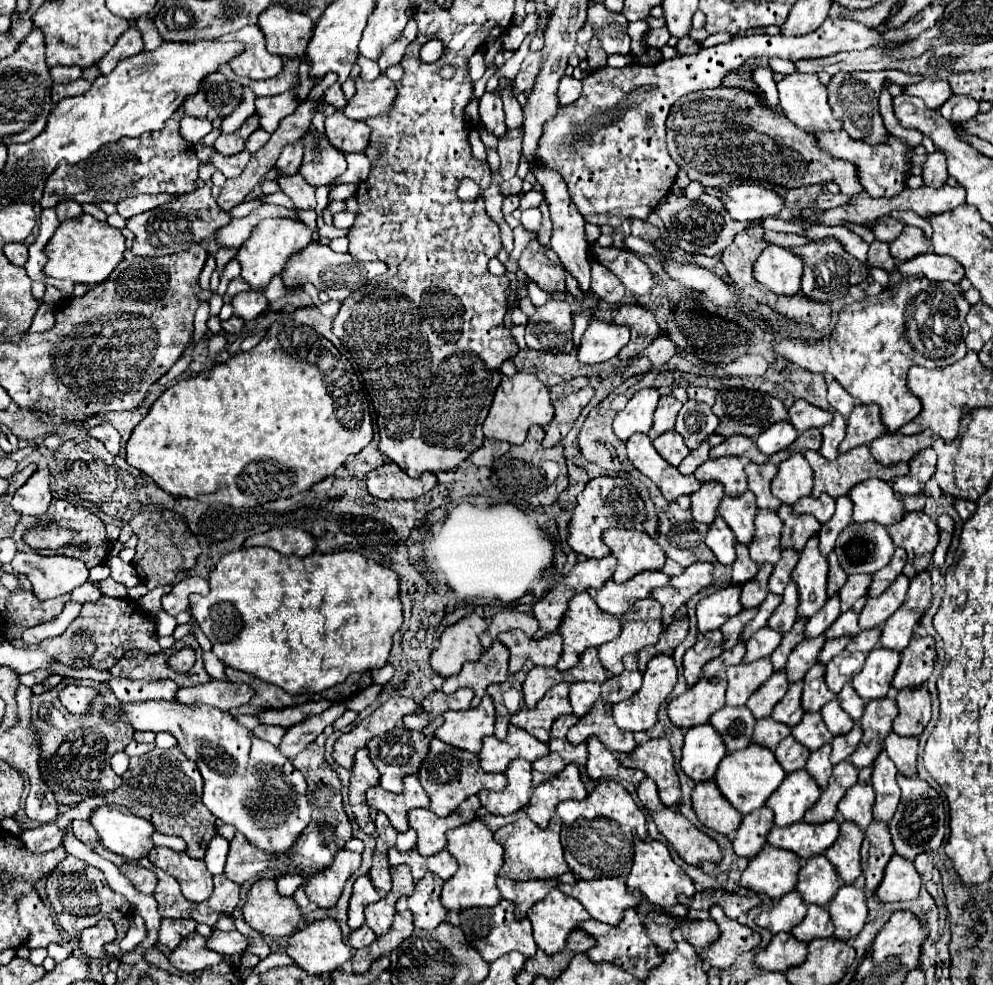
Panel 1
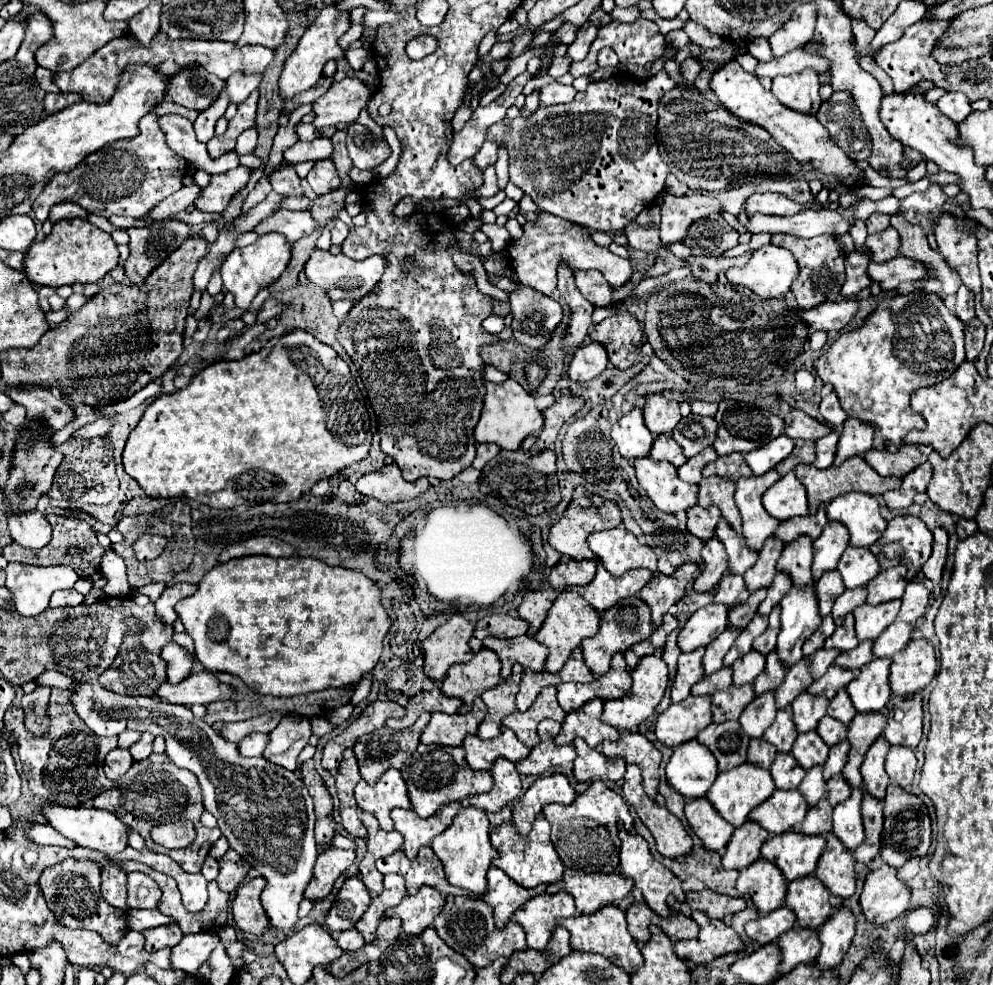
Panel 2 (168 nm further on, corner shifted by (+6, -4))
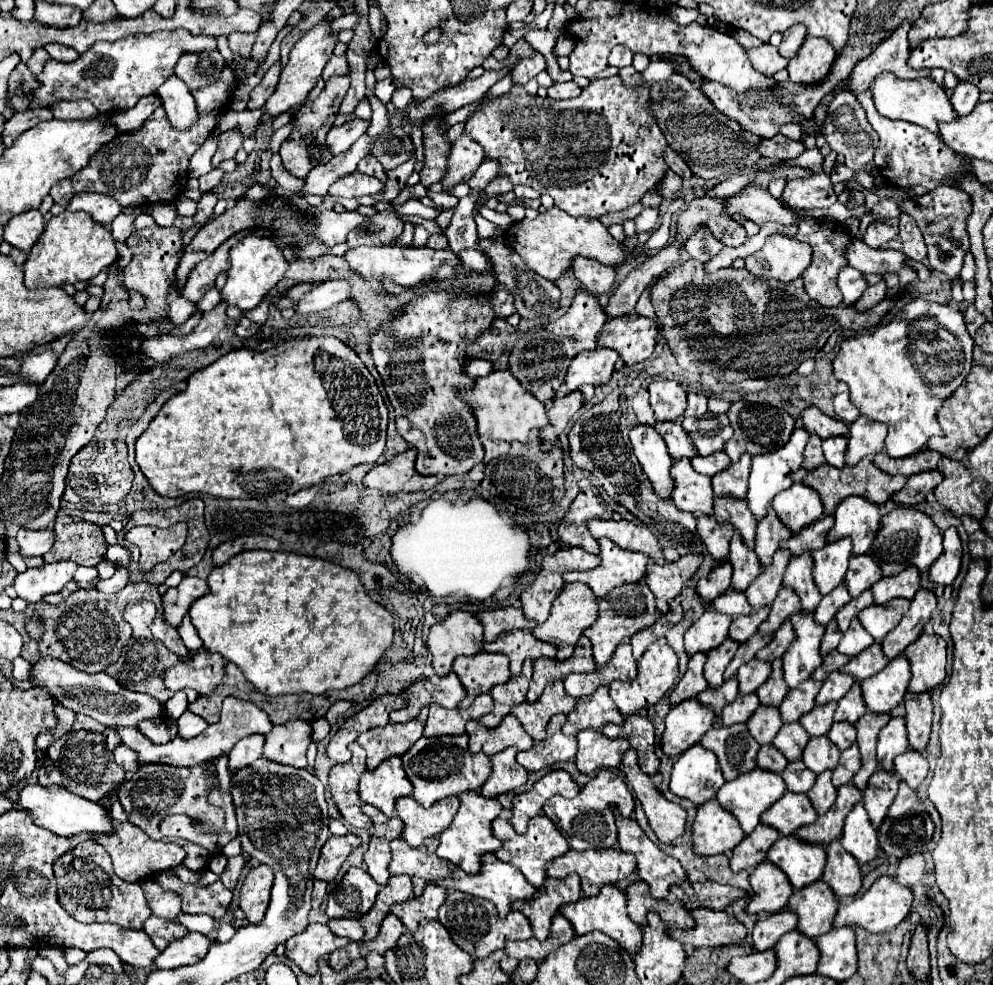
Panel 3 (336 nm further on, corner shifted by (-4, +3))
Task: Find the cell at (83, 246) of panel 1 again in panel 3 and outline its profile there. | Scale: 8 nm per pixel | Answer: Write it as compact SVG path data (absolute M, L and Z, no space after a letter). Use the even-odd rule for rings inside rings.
M63 211L47 223L43 235L29 251L29 257L23 265L25 287L27 289L61 287L65 283L73 285L77 281L87 281L95 277L99 271L109 269L115 261L117 261L115 239L105 225L93 221L89 213Z

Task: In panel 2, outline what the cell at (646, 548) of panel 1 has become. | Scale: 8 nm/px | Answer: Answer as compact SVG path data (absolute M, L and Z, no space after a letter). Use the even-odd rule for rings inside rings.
M625 528L593 532L587 536L587 544L613 576L623 576L631 568L657 572L657 556L651 546L641 544L635 534Z

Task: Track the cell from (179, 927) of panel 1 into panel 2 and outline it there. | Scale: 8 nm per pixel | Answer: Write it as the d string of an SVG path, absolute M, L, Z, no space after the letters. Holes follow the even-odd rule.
M169 924L169 926L145 930L143 936L145 936L145 950L157 952L161 948L173 948L175 944L179 944L179 940L183 938L183 932L177 924Z

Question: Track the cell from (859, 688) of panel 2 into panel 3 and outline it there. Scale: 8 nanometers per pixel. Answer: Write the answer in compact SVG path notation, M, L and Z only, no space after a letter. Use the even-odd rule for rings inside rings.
M903 655L891 659L883 671L861 681L867 709L873 713L889 713L893 707L903 703L909 679L909 661Z

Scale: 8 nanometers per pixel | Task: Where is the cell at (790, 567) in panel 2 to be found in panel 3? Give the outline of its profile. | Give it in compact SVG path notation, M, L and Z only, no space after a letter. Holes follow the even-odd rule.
M803 553L803 555L793 555L785 577L783 577L783 585L793 587L797 591L797 595L801 597L801 605L803 611L813 611L817 607L817 603L821 601L821 593L819 587L815 585L813 579L813 557L811 553Z

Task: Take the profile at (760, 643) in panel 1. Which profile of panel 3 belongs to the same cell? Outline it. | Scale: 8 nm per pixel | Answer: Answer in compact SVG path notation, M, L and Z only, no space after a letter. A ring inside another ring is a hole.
M747 661L739 667L737 671L737 681L739 681L739 693L753 693L761 683L767 681L771 675L771 663L769 661Z

